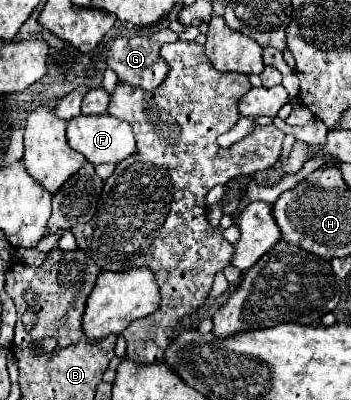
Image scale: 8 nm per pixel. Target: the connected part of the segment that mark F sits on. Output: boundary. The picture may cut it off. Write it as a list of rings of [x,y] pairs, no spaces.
[[[80,114],[78,118],[68,122],[66,138],[68,138],[68,144],[74,150],[82,152],[86,156],[86,160],[92,162],[92,164],[102,164],[102,162],[118,164],[134,152],[134,132],[130,130],[130,124],[118,120],[110,114],[104,114],[104,116],[84,116],[84,114]]]

